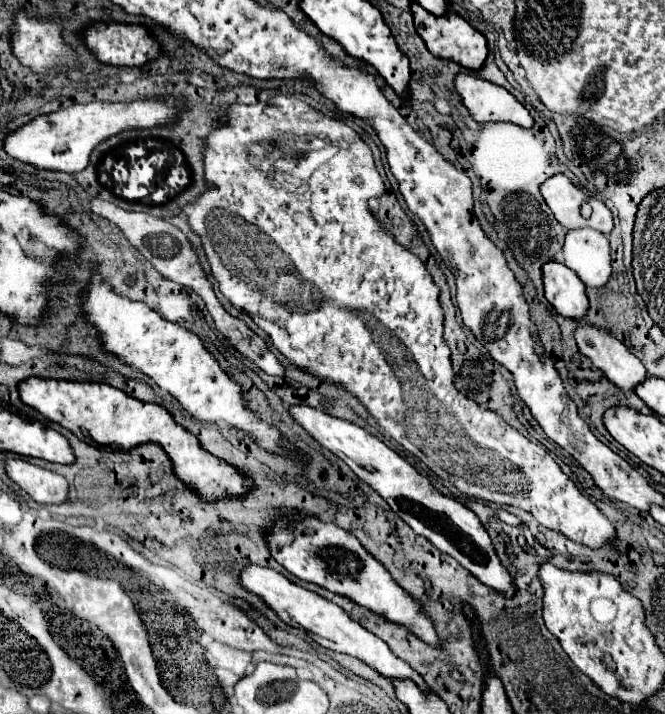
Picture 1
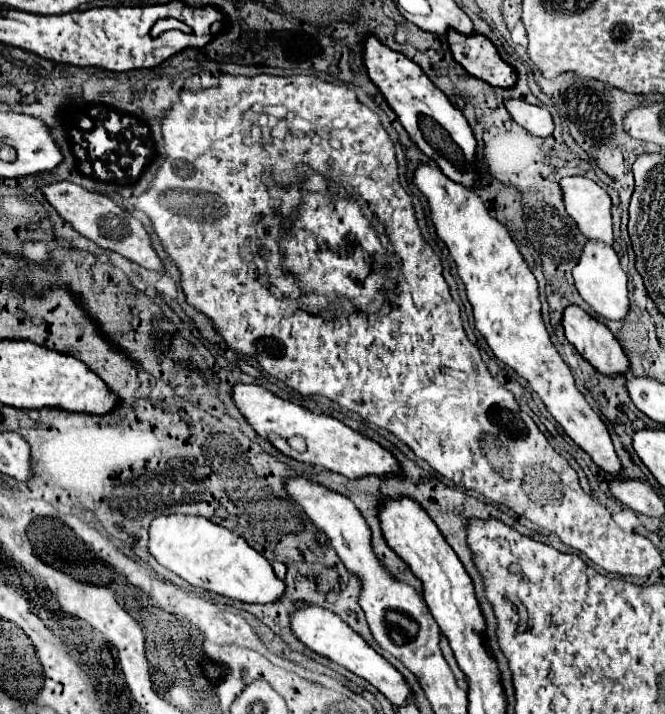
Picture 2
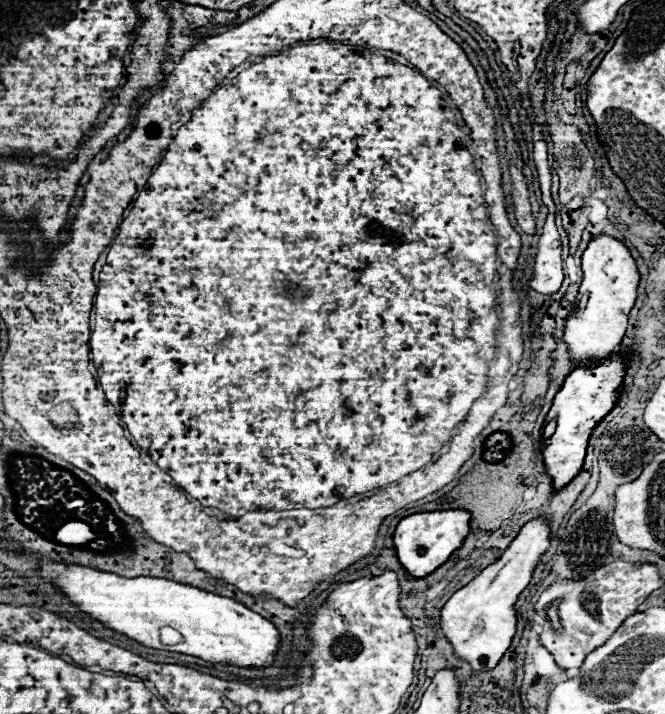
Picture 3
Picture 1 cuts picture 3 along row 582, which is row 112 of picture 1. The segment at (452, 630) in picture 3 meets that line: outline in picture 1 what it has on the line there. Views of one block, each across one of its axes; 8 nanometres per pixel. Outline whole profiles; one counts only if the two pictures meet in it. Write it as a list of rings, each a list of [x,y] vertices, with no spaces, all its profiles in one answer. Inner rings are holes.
[[[456,74],[454,88],[476,122],[512,122],[522,128],[534,124],[530,112],[498,84],[470,74]]]

